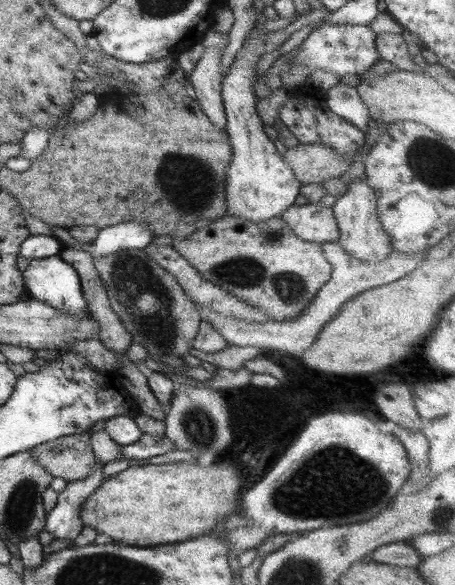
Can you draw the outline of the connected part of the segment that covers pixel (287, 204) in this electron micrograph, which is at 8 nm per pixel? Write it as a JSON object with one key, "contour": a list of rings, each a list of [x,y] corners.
{"contour":[[[255,30],[249,34],[242,50],[235,56],[229,72],[222,79],[221,97],[226,113],[226,133],[233,148],[233,158],[227,167],[225,177],[225,206],[229,216],[239,216],[251,222],[265,222],[269,218],[281,217],[283,212],[293,206],[300,194],[301,182],[295,172],[287,166],[278,150],[264,130],[264,123],[257,114],[255,106],[257,96],[253,92],[253,83],[257,76],[258,52],[266,36],[271,32]]]}

